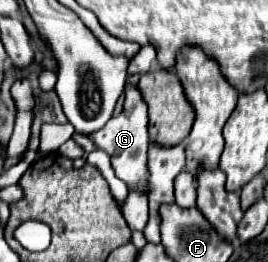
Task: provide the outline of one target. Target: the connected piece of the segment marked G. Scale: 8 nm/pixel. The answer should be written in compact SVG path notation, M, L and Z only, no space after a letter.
M126 83L124 87L124 111L110 119L106 127L92 133L90 139L110 155L112 167L116 171L116 177L120 177L130 189L142 189L148 191L148 167L146 167L146 151L148 151L148 105L138 89L138 85Z

